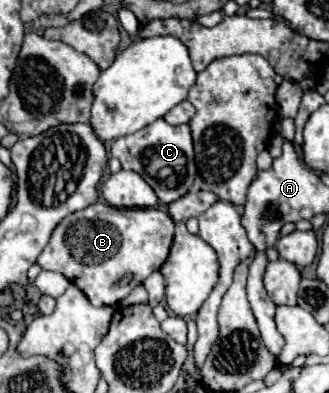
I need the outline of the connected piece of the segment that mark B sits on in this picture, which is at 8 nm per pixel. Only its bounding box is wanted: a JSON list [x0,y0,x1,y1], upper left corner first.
[37,202,173,306]

